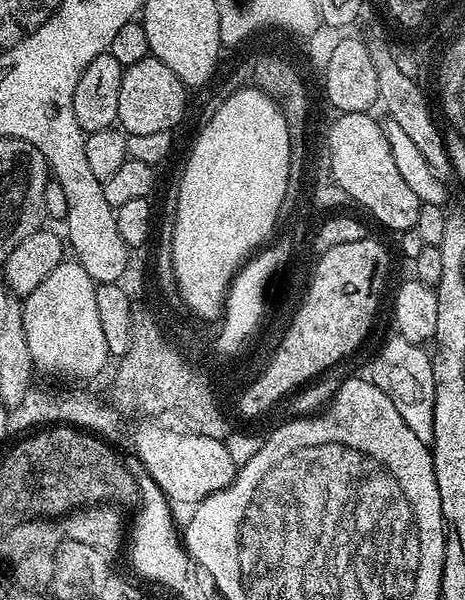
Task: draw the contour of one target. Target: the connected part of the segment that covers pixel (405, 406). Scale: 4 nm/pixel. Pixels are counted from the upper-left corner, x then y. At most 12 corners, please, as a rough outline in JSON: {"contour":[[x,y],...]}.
{"contour":[[393,338],[369,381],[408,429],[434,442],[434,361],[423,344]]}

